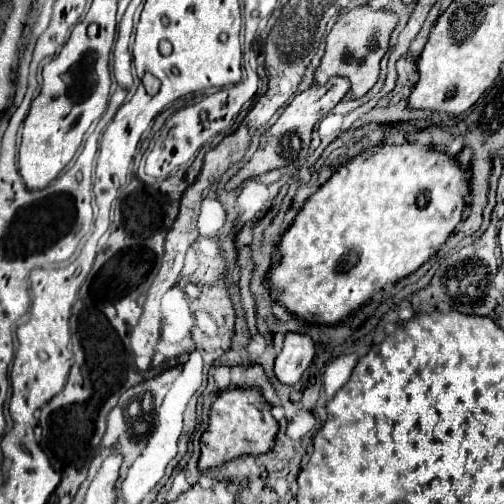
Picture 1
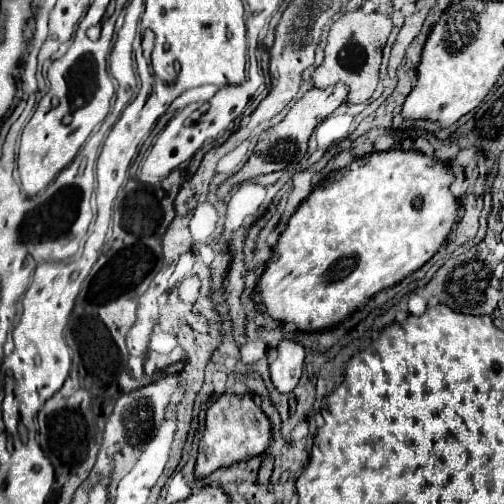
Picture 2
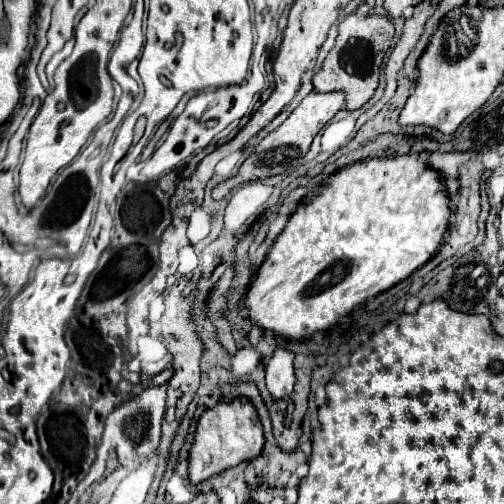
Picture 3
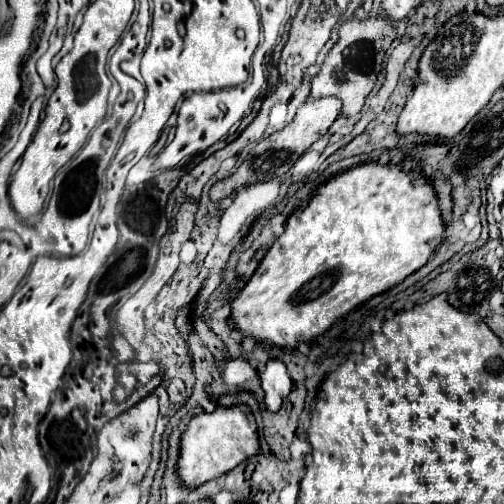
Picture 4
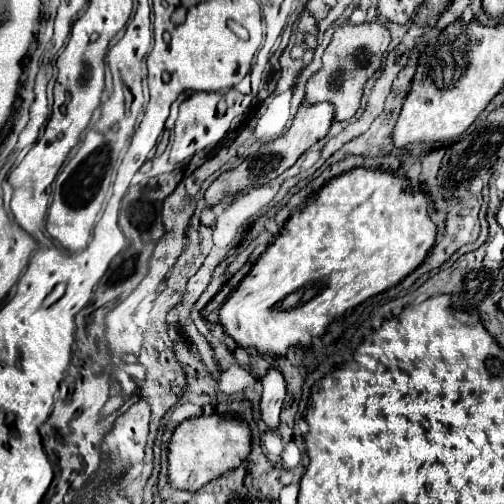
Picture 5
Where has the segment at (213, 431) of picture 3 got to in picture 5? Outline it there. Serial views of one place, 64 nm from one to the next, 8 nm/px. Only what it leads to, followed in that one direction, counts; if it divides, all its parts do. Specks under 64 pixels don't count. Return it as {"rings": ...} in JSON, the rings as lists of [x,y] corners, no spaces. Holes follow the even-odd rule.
{"rings":[[[198,416],[180,422],[168,442],[168,484],[176,490],[196,492],[210,480],[238,468],[250,454],[250,428],[234,416]]]}

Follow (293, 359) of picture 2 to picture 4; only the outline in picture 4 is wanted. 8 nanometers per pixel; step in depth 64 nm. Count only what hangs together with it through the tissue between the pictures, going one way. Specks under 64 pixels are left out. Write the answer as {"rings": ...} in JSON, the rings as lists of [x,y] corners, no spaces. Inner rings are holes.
{"rings":[[[270,360],[266,370],[260,374],[262,388],[264,388],[264,404],[266,410],[276,416],[284,398],[290,394],[292,380],[286,372],[286,366],[280,360]]]}

